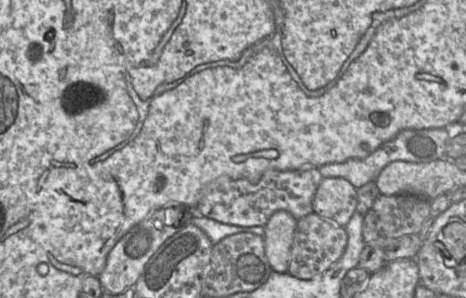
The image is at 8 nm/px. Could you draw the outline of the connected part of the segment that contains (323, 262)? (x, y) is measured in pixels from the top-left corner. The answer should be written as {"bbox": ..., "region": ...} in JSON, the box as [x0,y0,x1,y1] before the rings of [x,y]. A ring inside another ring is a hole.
{"bbox":[287,212,348,279],"region":[[[312,212],[297,221],[287,272],[299,279],[312,279],[327,270],[342,256],[347,242],[348,234],[343,226],[336,225]]]}

